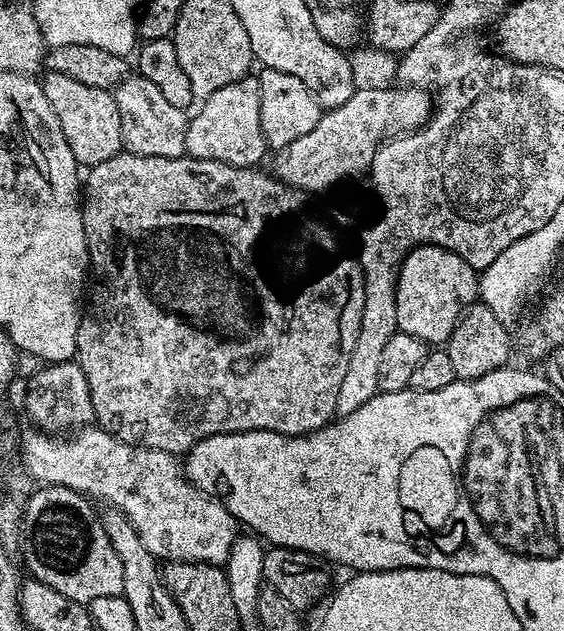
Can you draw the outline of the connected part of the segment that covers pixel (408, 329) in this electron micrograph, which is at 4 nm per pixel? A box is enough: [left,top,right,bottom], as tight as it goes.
[396,245,479,345]

